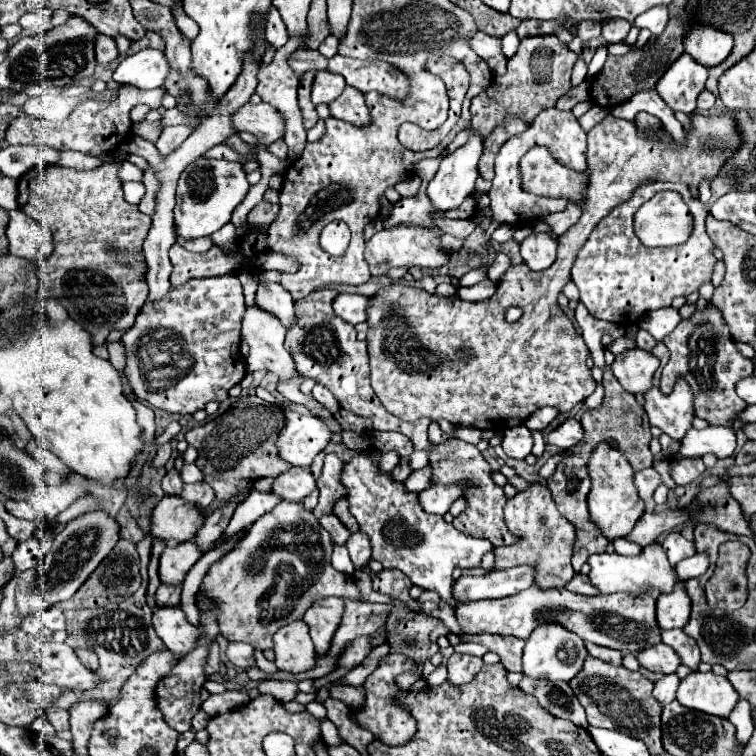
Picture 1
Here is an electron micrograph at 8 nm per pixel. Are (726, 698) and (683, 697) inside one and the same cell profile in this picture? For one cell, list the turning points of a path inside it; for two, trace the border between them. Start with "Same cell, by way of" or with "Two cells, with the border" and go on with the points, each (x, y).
Same cell, by way of (705, 703)

